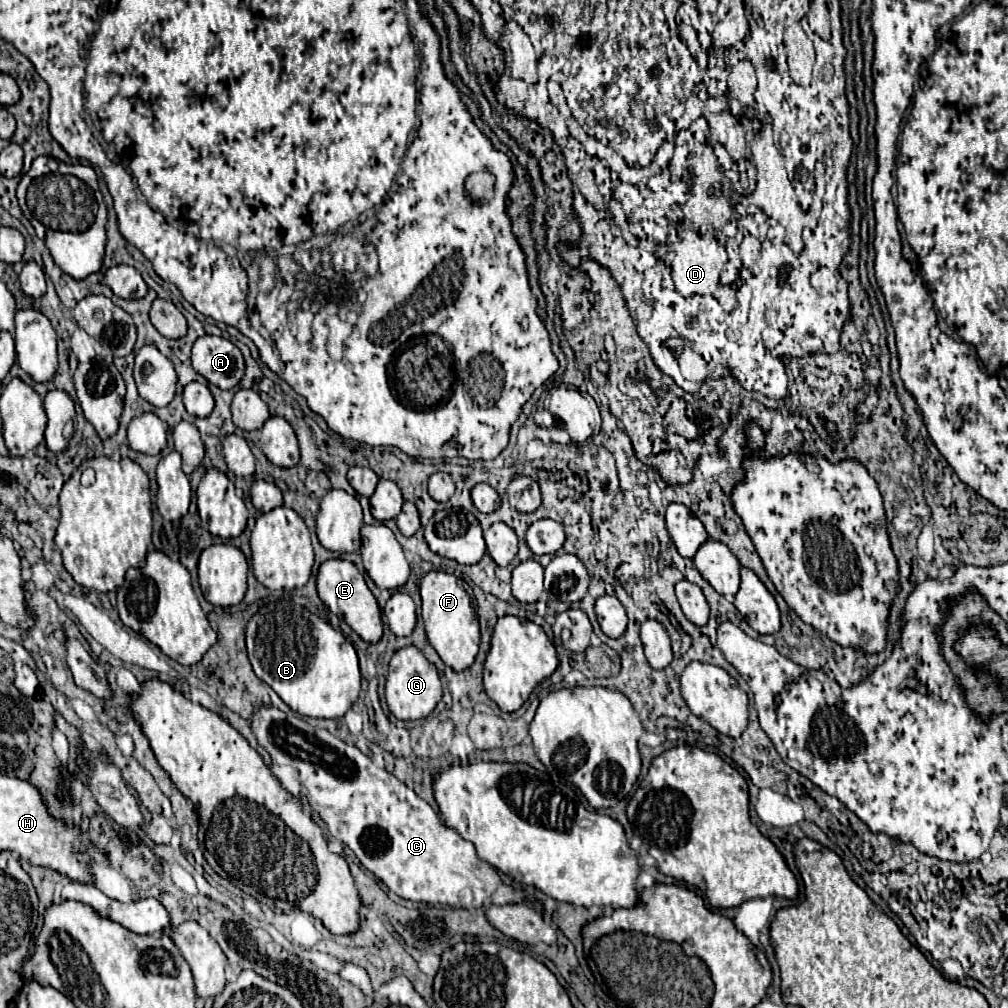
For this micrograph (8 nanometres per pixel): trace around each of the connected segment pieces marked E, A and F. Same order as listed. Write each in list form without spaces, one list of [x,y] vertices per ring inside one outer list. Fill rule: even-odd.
[[[329,559],[325,563],[321,563],[319,573],[317,573],[317,591],[321,601],[331,609],[331,613],[335,613],[337,617],[345,619],[345,623],[361,635],[361,639],[369,641],[369,643],[377,643],[383,635],[383,625],[381,625],[381,609],[373,597],[373,593],[369,591],[363,575],[359,573],[359,569],[345,559]]]
[[[203,335],[193,345],[193,369],[221,389],[239,385],[245,363],[241,351],[225,337]]]
[[[429,571],[421,579],[421,615],[427,629],[427,639],[433,649],[439,653],[445,665],[453,671],[463,671],[471,667],[479,651],[479,621],[477,621],[477,603],[473,589],[459,577],[445,571]]]

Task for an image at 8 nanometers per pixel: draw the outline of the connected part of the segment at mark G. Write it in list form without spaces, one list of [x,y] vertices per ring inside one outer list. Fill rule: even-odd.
[[[409,645],[409,647],[395,651],[395,655],[389,663],[389,675],[387,675],[387,683],[385,683],[385,699],[387,699],[389,711],[397,719],[403,719],[403,721],[423,719],[439,703],[441,679],[439,679],[437,667],[431,661],[427,661],[427,657],[415,645]]]

